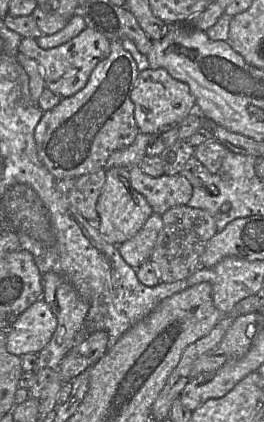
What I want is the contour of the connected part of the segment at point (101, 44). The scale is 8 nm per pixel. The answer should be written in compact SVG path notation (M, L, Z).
M86 27L71 40L51 49L42 49L33 38L22 38L19 53L37 61L42 69L45 86L62 98L70 97L87 83L96 65L110 54L111 41L96 30Z

